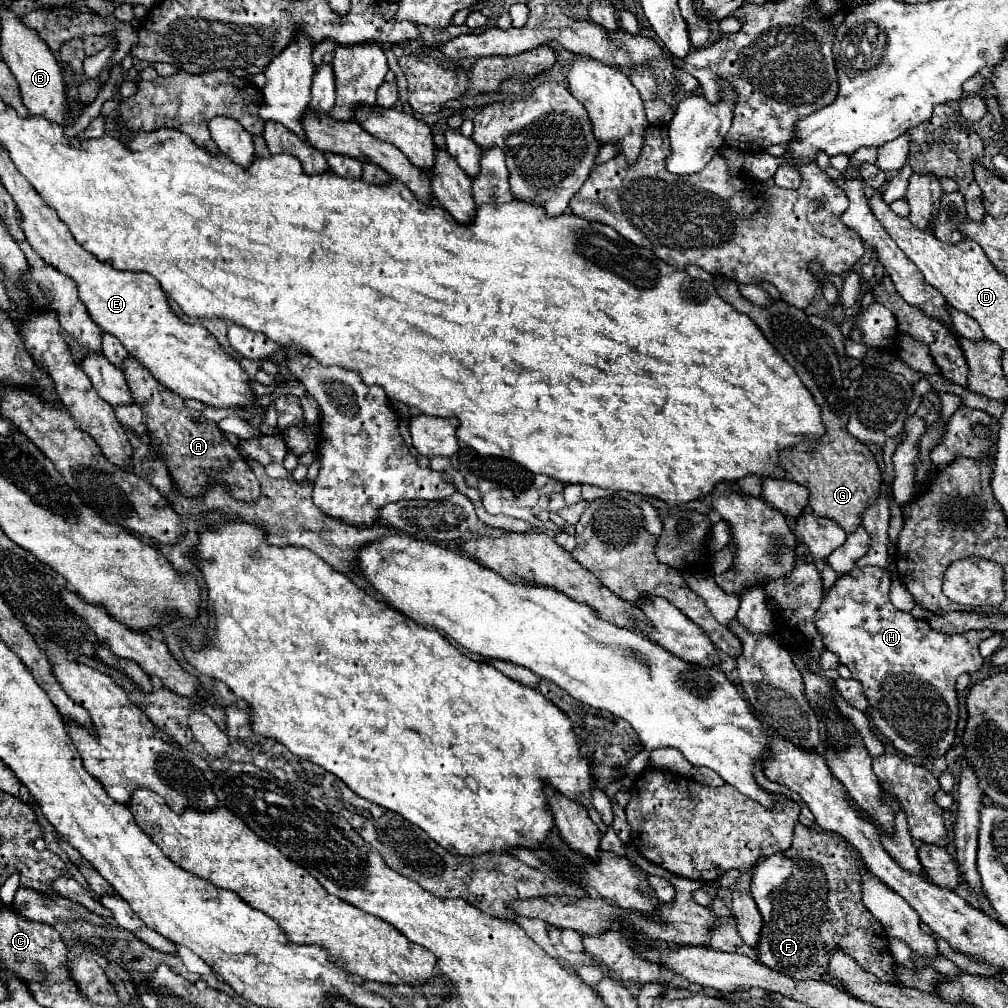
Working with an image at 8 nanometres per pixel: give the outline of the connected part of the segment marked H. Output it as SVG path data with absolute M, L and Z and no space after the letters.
M883 567L854 568L847 575L835 581L835 585L825 593L817 613L815 625L821 633L827 651L839 657L839 663L849 667L853 679L863 683L863 691L869 697L867 715L881 729L881 733L905 755L919 757L941 757L947 753L955 739L957 727L957 691L955 679L961 673L975 673L983 665L979 655L979 643L993 635L993 631L969 631L967 635L943 635L929 627L929 623L915 619L911 613L897 611L889 601L891 577Z

